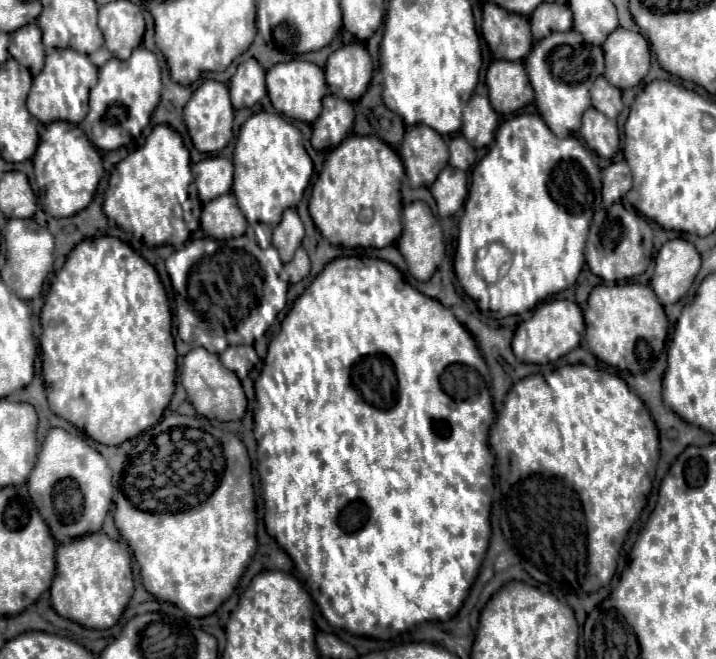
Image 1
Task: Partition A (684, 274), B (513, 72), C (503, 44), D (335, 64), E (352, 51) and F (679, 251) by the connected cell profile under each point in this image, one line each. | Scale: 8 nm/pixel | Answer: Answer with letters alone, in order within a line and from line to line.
A F
B
C
D E

